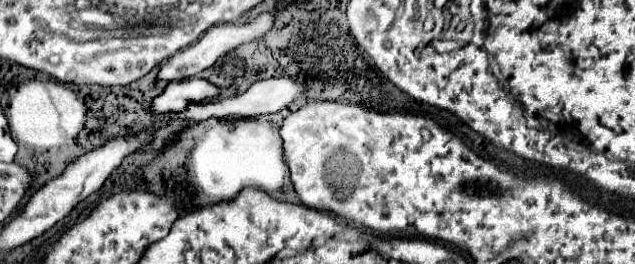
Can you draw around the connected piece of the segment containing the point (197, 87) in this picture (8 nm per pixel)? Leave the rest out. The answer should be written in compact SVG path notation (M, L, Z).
M187 79L169 83L167 89L153 101L155 113L181 113L189 105L197 105L205 99L213 99L221 93L221 89L205 79Z

